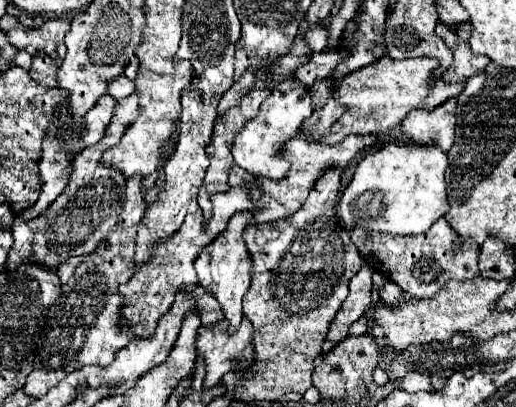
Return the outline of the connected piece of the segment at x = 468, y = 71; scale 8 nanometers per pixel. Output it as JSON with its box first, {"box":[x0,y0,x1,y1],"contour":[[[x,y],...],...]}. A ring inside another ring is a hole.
{"box":[435,23,489,83],"contour":[[[439,23],[439,27],[435,31],[439,37],[443,37],[445,45],[451,49],[453,59],[455,59],[453,67],[443,73],[445,83],[463,83],[469,77],[485,71],[489,59],[485,55],[475,55],[471,51],[471,45],[469,45],[471,25],[469,23],[461,25],[459,33],[451,33],[451,29],[447,29],[443,23]]]}

